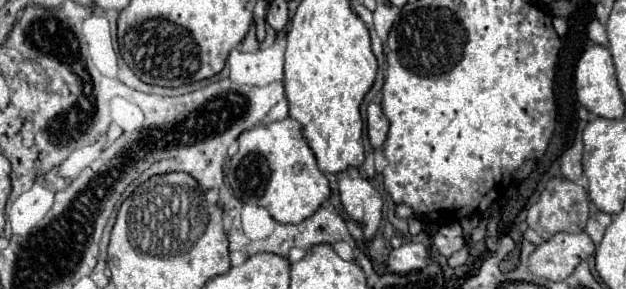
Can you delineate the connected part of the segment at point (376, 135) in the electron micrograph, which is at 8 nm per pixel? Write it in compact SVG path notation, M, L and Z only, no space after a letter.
M370 103L366 109L366 123L368 123L368 139L372 143L374 149L380 149L386 141L386 133L388 133L388 119L384 117L382 109L378 103Z

